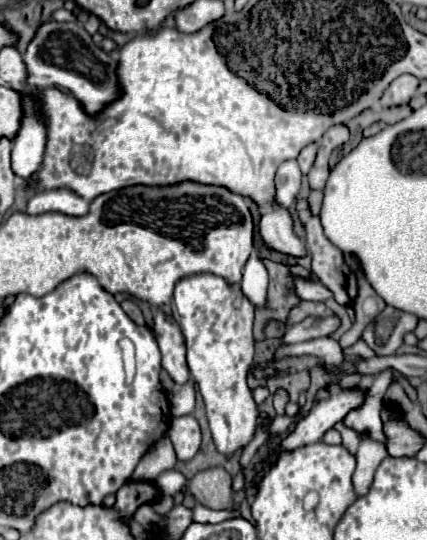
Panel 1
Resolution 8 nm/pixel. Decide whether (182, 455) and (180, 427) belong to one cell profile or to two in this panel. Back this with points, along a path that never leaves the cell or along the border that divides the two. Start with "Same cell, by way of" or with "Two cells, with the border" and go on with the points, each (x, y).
Same cell, by way of (178, 441)

